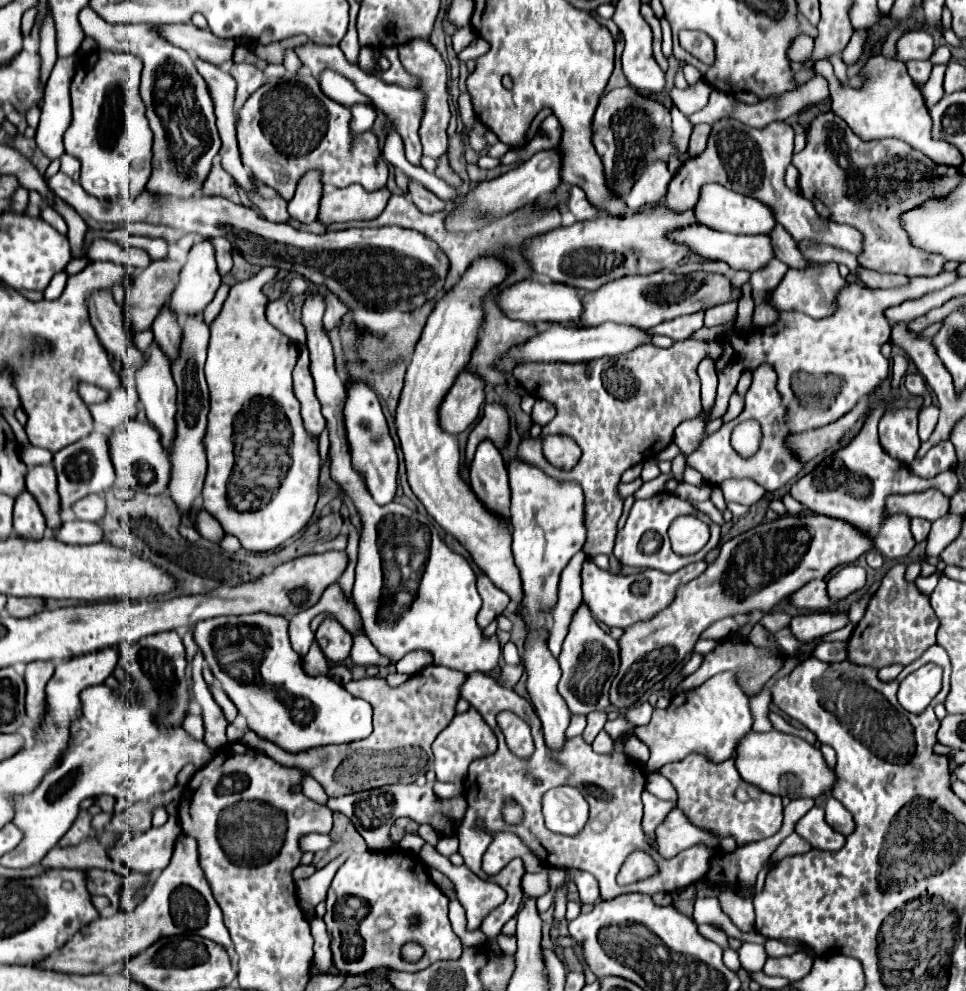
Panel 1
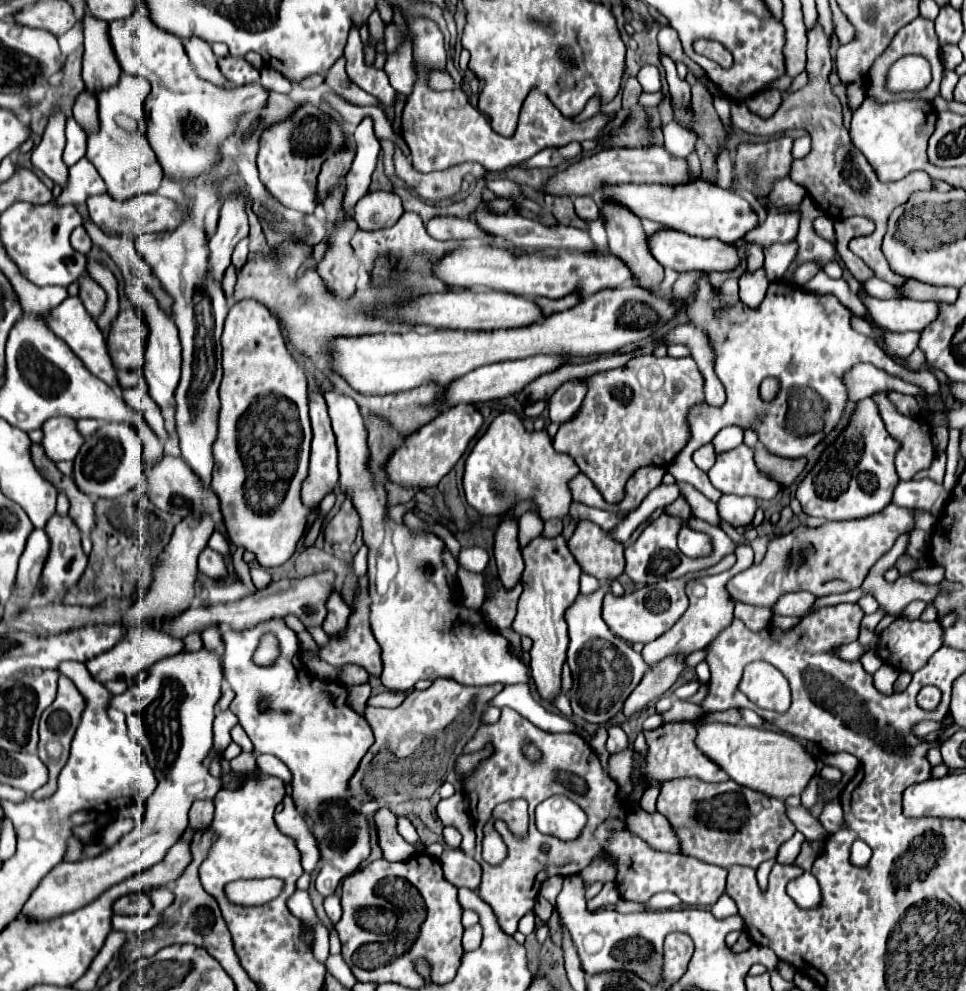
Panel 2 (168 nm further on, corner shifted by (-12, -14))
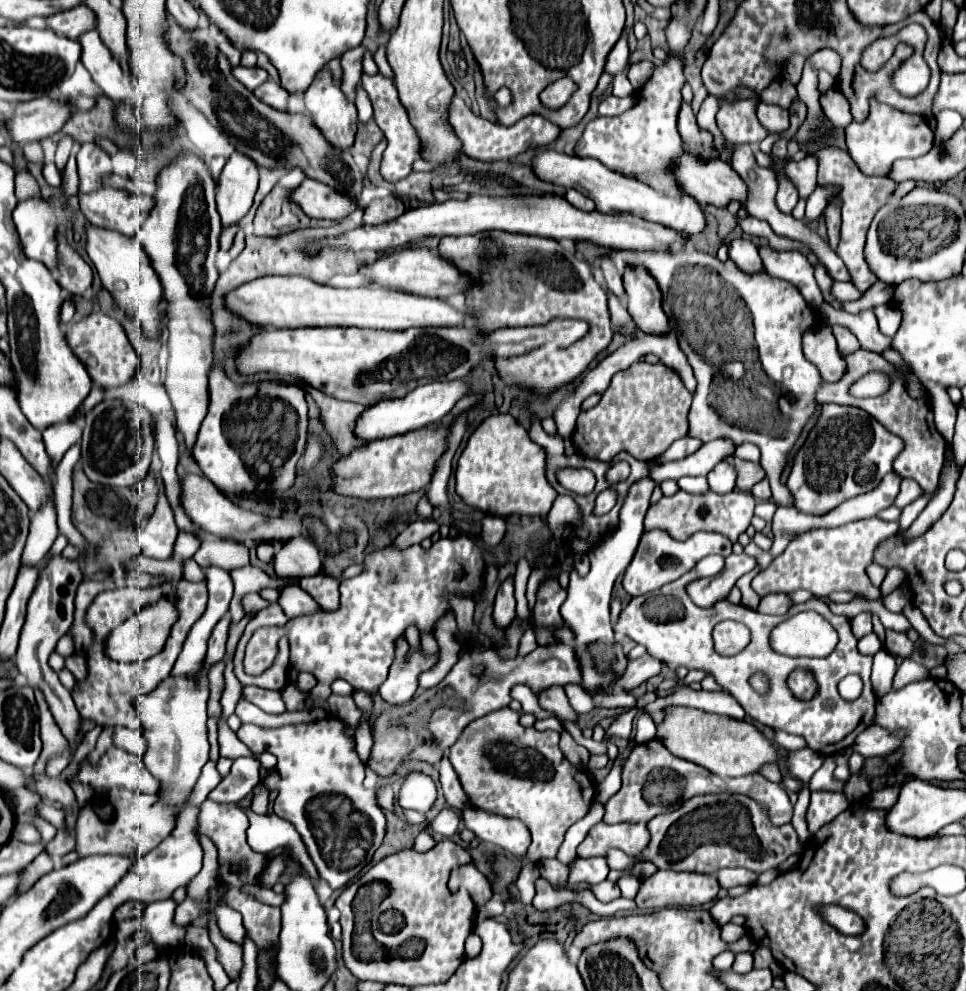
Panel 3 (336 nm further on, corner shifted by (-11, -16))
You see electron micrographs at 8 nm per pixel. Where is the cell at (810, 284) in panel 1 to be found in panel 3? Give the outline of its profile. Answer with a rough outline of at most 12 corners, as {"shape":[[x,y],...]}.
{"shape":[[761,244],[759,256],[775,278],[795,284],[811,308],[823,304],[813,266],[797,250]]}

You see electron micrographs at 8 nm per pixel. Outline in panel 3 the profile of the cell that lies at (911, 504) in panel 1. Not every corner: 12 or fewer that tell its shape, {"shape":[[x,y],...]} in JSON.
{"shape":[[865,518],[791,540],[751,586],[879,600],[865,566],[899,522]]}

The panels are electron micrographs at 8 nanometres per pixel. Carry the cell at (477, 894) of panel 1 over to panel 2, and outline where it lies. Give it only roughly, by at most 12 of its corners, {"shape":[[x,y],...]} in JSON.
{"shape":[[480,923],[465,929],[462,946],[465,952],[477,949],[483,938]]}

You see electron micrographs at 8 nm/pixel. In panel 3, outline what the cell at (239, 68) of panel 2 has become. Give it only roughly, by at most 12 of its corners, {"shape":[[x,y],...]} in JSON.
{"shape":[[237,66],[235,78],[253,92],[269,78],[263,68]]}

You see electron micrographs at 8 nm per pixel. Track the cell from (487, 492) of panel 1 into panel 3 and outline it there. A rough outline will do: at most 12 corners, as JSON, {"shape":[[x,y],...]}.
{"shape":[[513,580],[501,582],[493,622],[507,628],[515,618]]}

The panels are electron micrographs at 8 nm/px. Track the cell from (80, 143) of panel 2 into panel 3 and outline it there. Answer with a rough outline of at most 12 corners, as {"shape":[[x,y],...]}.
{"shape":[[75,154],[63,170],[63,194],[79,194],[79,174]]}

